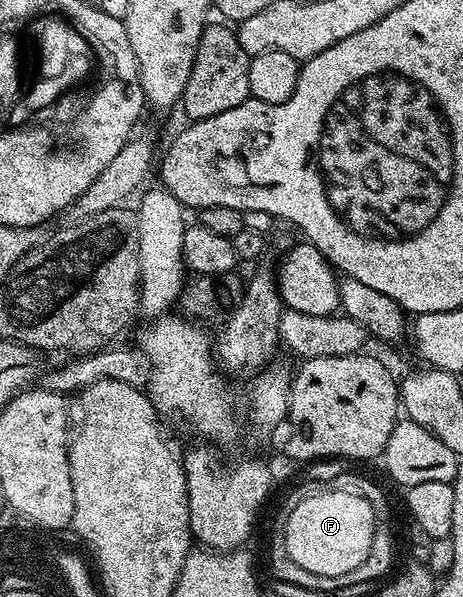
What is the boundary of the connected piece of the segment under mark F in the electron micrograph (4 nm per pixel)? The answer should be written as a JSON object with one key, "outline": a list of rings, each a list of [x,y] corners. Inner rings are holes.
{"outline":[[[323,489],[303,500],[291,512],[285,526],[287,552],[299,568],[313,574],[314,579],[336,580],[351,568],[359,568],[371,552],[371,540],[379,519],[364,493],[352,490]]]}

